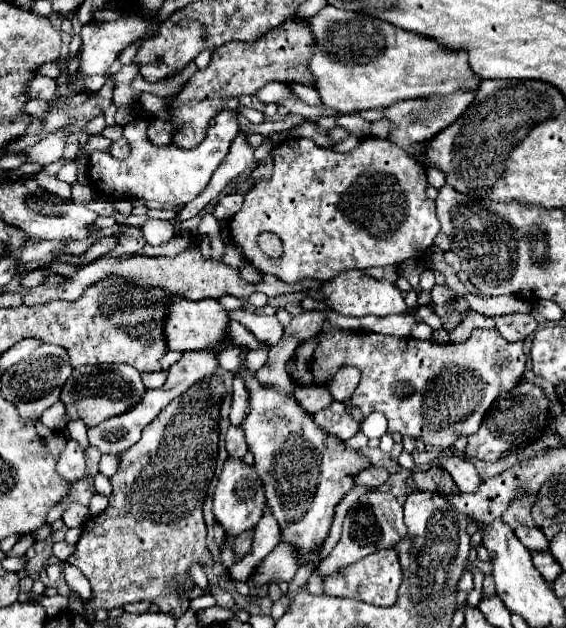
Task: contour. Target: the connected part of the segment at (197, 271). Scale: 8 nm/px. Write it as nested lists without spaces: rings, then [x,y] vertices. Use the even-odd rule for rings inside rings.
[[[191,247],[191,251],[183,251],[177,257],[141,257],[141,255],[129,255],[129,257],[101,257],[85,267],[81,267],[75,275],[67,277],[65,283],[61,283],[59,287],[45,287],[45,285],[37,285],[33,289],[27,289],[27,293],[23,295],[23,303],[25,305],[37,305],[37,303],[47,303],[53,299],[65,299],[65,301],[75,301],[81,297],[81,293],[85,291],[85,287],[103,281],[103,277],[107,275],[121,275],[127,281],[133,281],[137,285],[143,287],[167,287],[173,293],[179,293],[185,299],[193,299],[193,301],[201,301],[201,299],[219,299],[225,295],[233,295],[239,299],[247,299],[251,293],[261,291],[267,297],[277,297],[283,293],[295,293],[295,285],[283,283],[279,277],[275,275],[265,275],[259,283],[247,283],[241,279],[239,269],[233,269],[225,263],[219,261],[209,261],[201,255],[199,247]]]

